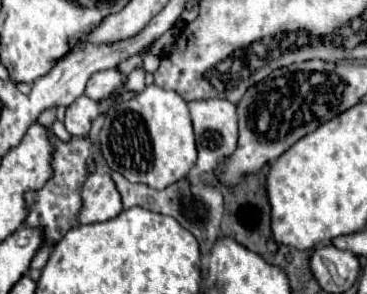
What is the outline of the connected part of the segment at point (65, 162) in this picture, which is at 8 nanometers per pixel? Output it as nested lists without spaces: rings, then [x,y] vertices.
[[[52,137],[56,151],[54,151],[54,177],[40,189],[40,191],[30,191],[26,193],[26,203],[30,207],[28,215],[28,225],[42,225],[46,233],[46,241],[56,243],[60,241],[72,227],[78,225],[76,213],[80,211],[82,199],[80,199],[80,189],[82,183],[86,181],[86,161],[90,157],[98,159],[98,147],[88,141],[88,137],[72,137],[70,143],[62,143],[56,137]]]

